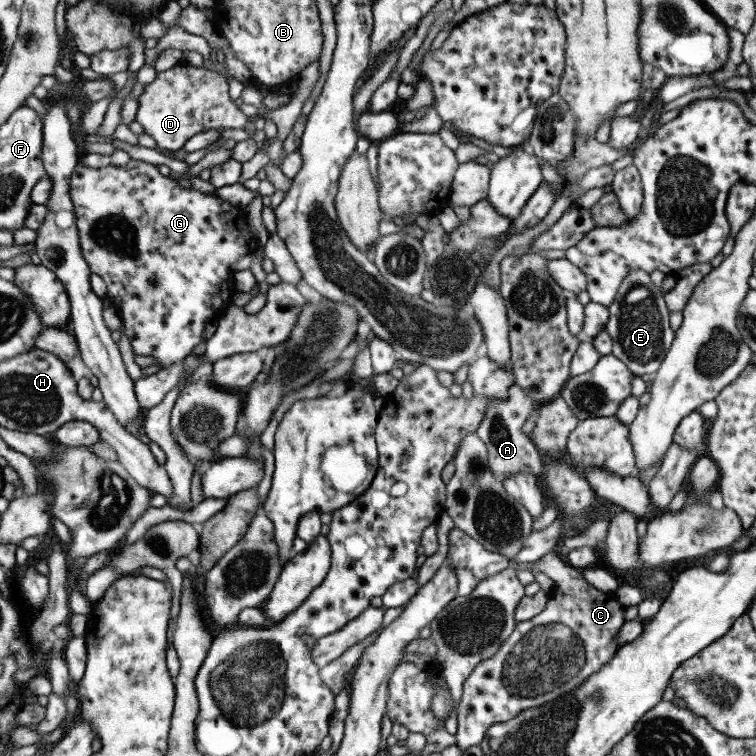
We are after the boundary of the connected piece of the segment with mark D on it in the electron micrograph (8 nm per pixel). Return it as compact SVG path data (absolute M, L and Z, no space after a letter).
M178 63L165 72L157 72L155 79L143 87L143 92L136 98L138 105L134 121L153 138L157 149L167 152L180 150L197 132L244 126L249 116L238 109L227 92L228 85L223 76L203 67Z

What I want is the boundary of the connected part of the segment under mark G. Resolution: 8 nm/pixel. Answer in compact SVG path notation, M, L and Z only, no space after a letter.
M80 159L75 165L69 179L69 196L73 205L75 224L78 232L78 241L85 262L88 264L90 272L100 276L107 286L105 298L108 299L110 306L118 311L121 317L125 336L127 336L132 352L141 356L152 356L156 358L159 368L163 368L177 361L183 361L191 353L197 344L203 344L203 329L206 322L222 314L227 307L232 304L231 299L237 292L232 278L232 264L238 258L245 256L253 250L255 240L251 232L245 225L245 211L239 205L232 205L227 201L221 200L215 194L207 195L197 191L192 187L185 189L177 185L169 176L163 176L157 171L157 167L140 162L139 160L129 160L124 166L107 165L101 168L89 168Z

